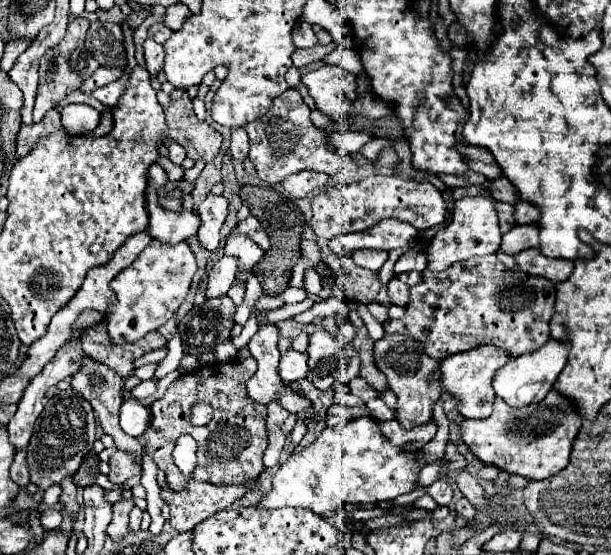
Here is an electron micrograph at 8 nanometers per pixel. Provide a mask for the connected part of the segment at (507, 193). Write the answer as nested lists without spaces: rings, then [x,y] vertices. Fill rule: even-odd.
[[[498,176],[496,180],[490,182],[488,186],[488,192],[494,200],[500,200],[500,202],[508,202],[508,204],[516,204],[518,202],[518,196],[516,196],[516,188],[510,184],[510,180],[506,180],[504,176]]]

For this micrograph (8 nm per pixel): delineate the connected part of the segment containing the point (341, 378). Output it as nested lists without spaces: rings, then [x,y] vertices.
[[[324,330],[310,334],[306,352],[310,360],[310,376],[306,376],[306,380],[320,390],[334,382],[350,382],[358,376],[360,358],[356,350],[352,346],[340,346],[340,342]]]

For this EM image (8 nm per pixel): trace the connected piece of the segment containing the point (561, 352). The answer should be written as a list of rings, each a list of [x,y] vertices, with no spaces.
[[[548,340],[540,350],[524,354],[520,358],[510,360],[504,368],[500,368],[492,380],[492,388],[498,398],[502,398],[512,408],[524,408],[530,404],[538,404],[552,390],[558,374],[562,372],[568,358],[570,344],[562,344],[558,340]]]

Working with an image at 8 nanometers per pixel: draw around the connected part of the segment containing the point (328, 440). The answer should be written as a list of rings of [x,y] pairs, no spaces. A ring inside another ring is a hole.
[[[356,418],[344,426],[328,426],[310,446],[296,450],[274,474],[270,494],[262,496],[256,508],[308,508],[318,516],[340,508],[342,504],[364,504],[392,500],[414,490],[420,464],[414,452],[402,452],[380,434],[374,418]]]

